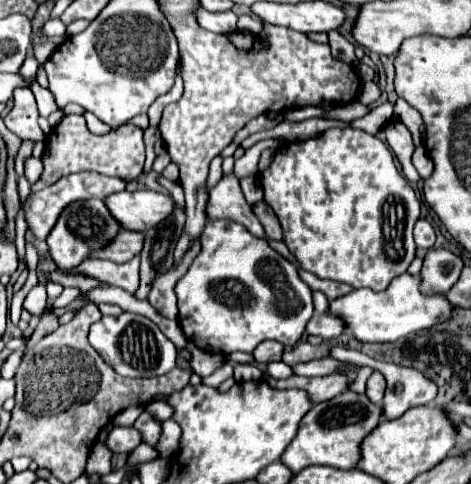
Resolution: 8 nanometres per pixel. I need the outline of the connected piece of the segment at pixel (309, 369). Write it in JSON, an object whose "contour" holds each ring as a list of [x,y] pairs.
{"contour":[[[325,357],[325,359],[315,359],[315,361],[307,361],[307,363],[297,363],[291,367],[295,375],[305,375],[305,377],[319,377],[319,375],[327,375],[327,373],[335,373],[335,369],[343,369],[343,371],[357,371],[355,365],[347,365],[341,363],[333,357]]]}

